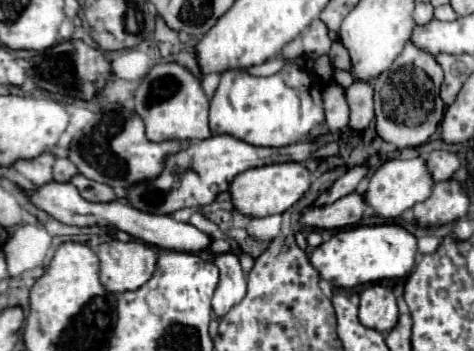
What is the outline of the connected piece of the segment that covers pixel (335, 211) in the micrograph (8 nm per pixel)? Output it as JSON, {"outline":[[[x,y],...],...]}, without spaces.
{"outline":[[[352,193],[346,195],[344,199],[334,201],[332,205],[322,205],[322,207],[308,207],[302,217],[300,223],[306,227],[314,227],[314,229],[344,229],[350,225],[358,225],[362,219],[362,213],[366,209],[366,203],[362,199],[362,195]]]}

